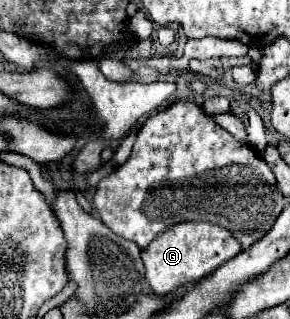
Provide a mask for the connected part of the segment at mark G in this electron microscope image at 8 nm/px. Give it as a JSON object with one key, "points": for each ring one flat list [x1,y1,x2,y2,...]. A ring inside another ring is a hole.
{"points":[[181,223,159,235,143,253,145,277,155,295,169,295,179,287,199,283,203,277,211,275,225,261,241,253,239,241,223,227,213,223]]}

